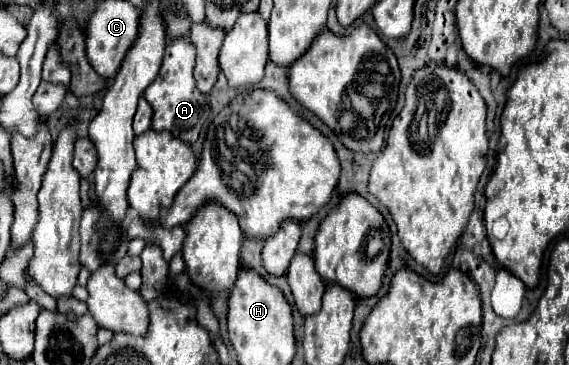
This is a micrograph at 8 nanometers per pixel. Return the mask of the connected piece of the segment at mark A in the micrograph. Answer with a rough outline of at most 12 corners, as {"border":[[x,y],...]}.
{"border":[[186,38],[166,46],[144,90],[152,128],[196,142],[210,116]]}

